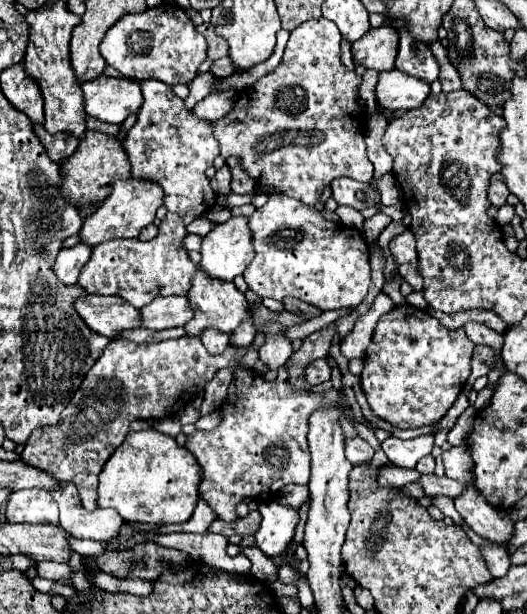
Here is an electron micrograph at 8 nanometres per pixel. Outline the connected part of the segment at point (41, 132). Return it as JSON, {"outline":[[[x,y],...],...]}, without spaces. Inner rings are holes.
{"outline":[[[42,125],[34,127],[34,133],[40,137],[40,141],[42,141],[44,147],[46,147],[48,157],[50,157],[54,163],[60,163],[62,159],[70,157],[80,142],[80,139],[68,135],[68,133],[50,135],[50,133],[46,133],[46,129],[44,129]]]}

